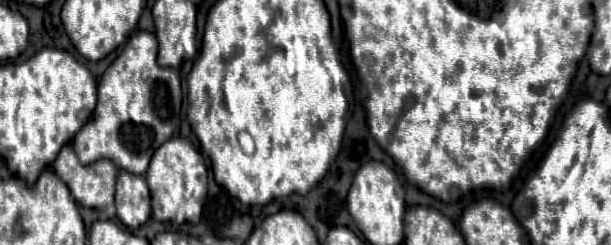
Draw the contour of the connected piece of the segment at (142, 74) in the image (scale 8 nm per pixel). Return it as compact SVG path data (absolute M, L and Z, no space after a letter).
M134 31L124 51L104 71L98 83L98 105L72 141L80 163L88 165L106 157L118 169L142 175L148 169L152 153L172 137L180 121L180 75L174 69L160 67L156 53L156 37L148 31Z

